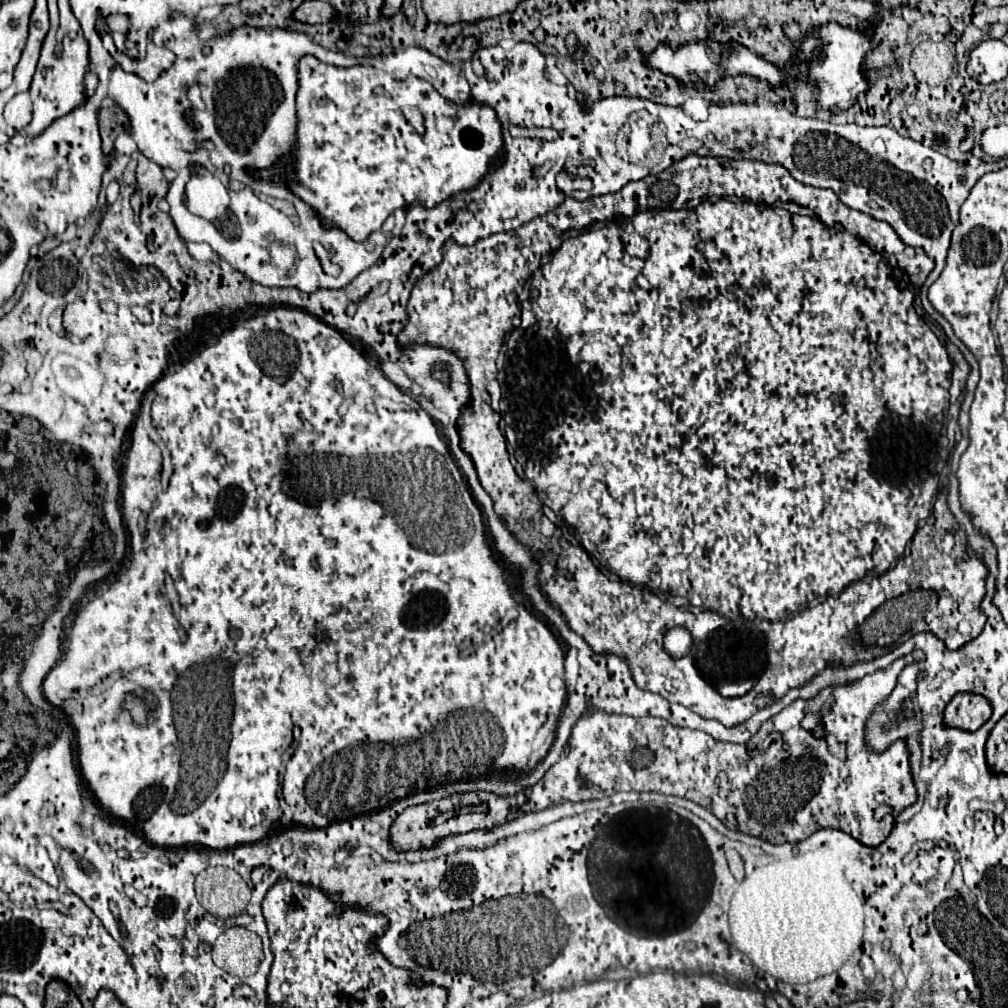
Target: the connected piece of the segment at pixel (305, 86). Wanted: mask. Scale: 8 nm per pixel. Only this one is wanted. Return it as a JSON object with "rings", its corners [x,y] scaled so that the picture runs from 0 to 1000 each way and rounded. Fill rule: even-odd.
{"rings":[[[302,55],[296,61],[296,92],[294,92],[294,142],[292,142],[292,150],[290,150],[290,158],[284,160],[284,156],[280,156],[274,164],[274,168],[284,174],[290,176],[288,182],[288,189],[300,197],[302,201],[306,201],[315,217],[317,223],[321,227],[337,227],[341,229],[347,237],[351,239],[361,239],[369,229],[375,229],[379,225],[379,221],[383,219],[383,215],[387,211],[391,211],[393,207],[405,205],[409,201],[419,201],[423,205],[431,205],[435,203],[435,199],[440,199],[442,195],[448,195],[450,191],[456,191],[458,188],[466,188],[466,184],[474,184],[474,180],[478,180],[478,176],[482,174],[482,168],[486,168],[486,164],[490,164],[492,156],[498,156],[498,128],[494,124],[492,112],[490,108],[486,108],[484,104],[474,104],[474,102],[460,102],[460,104],[452,104],[444,98],[440,98],[425,80],[415,78],[411,74],[405,74],[403,78],[387,78],[387,74],[383,74],[377,68],[371,66],[359,66],[359,64],[351,64],[351,66],[333,66],[333,64],[325,64],[315,61],[312,55]],[[399,104],[415,104],[419,114],[421,114],[421,124],[423,130],[415,132],[407,122],[403,122],[401,114],[399,114]]]}

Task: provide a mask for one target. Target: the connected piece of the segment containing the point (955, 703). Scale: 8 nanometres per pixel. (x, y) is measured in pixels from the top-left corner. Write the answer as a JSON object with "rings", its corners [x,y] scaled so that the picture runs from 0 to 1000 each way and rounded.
{"rings":[[[950,688],[937,705],[937,717],[956,725],[972,723],[984,709],[982,695],[970,688]]]}

